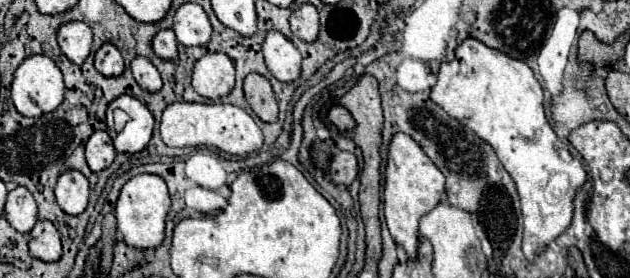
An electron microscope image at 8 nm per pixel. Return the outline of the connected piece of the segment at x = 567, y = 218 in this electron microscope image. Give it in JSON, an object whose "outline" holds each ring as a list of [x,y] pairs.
{"outline":[[[469,36],[455,48],[451,62],[441,62],[431,100],[489,142],[499,162],[515,180],[524,224],[523,254],[533,262],[533,256],[543,252],[571,224],[575,192],[587,180],[581,162],[569,164],[557,154],[557,148],[565,148],[565,144],[559,142],[545,118],[543,90],[533,70],[523,60],[511,58]]]}

